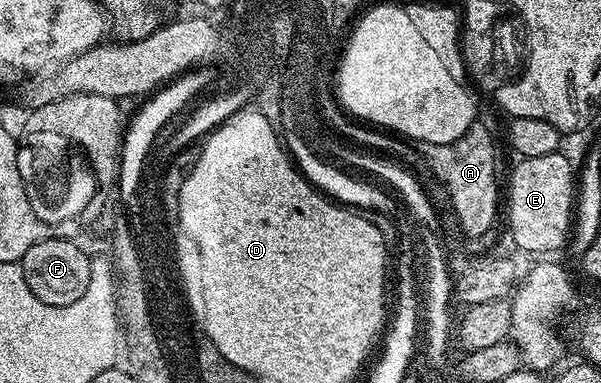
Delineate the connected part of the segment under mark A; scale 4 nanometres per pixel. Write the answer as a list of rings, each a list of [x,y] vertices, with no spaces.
[[[482,121],[472,123],[471,128],[457,141],[452,143],[419,143],[418,154],[428,159],[434,178],[442,183],[453,201],[453,209],[459,218],[464,236],[483,235],[495,223],[495,210],[501,207],[501,187],[495,184],[495,143],[491,140],[491,131]]]

